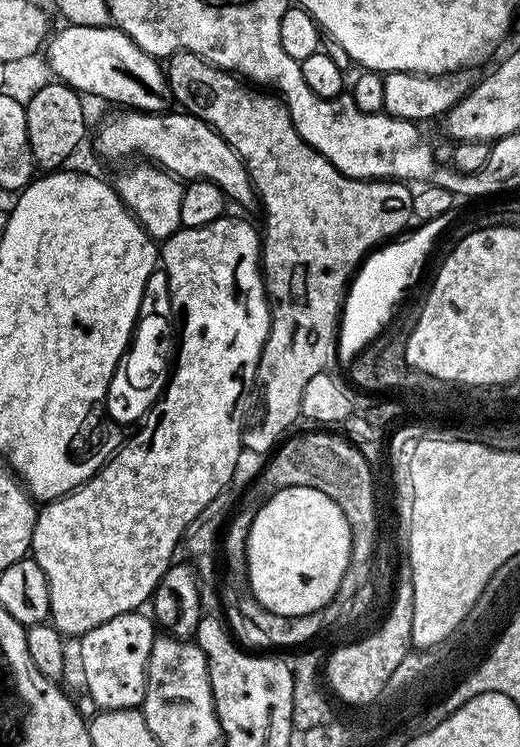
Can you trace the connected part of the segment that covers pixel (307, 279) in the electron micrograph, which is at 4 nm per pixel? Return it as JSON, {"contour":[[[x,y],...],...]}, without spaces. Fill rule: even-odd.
{"contour":[[[178,51],[166,60],[166,75],[168,77],[168,91],[171,99],[177,100],[183,111],[197,116],[202,122],[206,122],[212,129],[228,143],[240,156],[240,160],[246,166],[246,170],[252,179],[252,185],[256,187],[259,207],[264,207],[264,228],[262,227],[262,271],[264,274],[264,286],[266,295],[270,301],[272,325],[268,331],[268,337],[264,343],[264,349],[260,355],[260,370],[258,373],[258,388],[264,391],[264,413],[260,416],[260,424],[247,429],[244,433],[243,447],[252,452],[271,453],[289,435],[288,427],[295,420],[301,419],[300,407],[302,406],[302,390],[306,390],[306,382],[314,378],[314,374],[325,371],[329,367],[328,359],[333,359],[334,349],[338,339],[338,321],[342,315],[342,301],[346,295],[346,289],[353,279],[354,273],[359,269],[365,256],[369,255],[377,246],[399,237],[400,232],[408,223],[413,223],[412,197],[413,189],[407,183],[391,178],[377,178],[375,180],[352,180],[349,176],[343,176],[339,170],[329,162],[318,150],[314,150],[298,134],[298,130],[292,121],[292,115],[288,112],[288,105],[279,95],[269,94],[256,86],[249,86],[240,76],[235,75],[223,68],[215,68],[213,64],[207,64],[198,54],[193,52]]]}

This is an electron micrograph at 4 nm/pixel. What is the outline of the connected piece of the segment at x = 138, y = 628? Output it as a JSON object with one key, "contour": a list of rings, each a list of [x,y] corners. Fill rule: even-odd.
{"contour":[[[137,610],[115,618],[85,632],[79,639],[80,666],[88,692],[101,711],[137,709],[145,698],[145,678],[150,648],[156,637],[153,619]]]}

